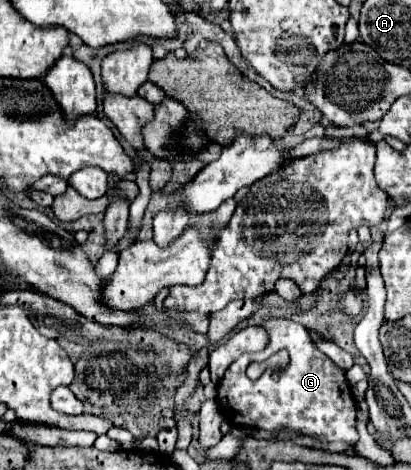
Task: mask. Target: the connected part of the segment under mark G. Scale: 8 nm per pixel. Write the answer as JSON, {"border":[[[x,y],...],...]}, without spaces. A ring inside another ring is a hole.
{"border":[[[269,319],[261,327],[269,335],[267,347],[259,353],[243,353],[237,357],[217,385],[217,401],[223,415],[231,423],[249,429],[287,429],[319,441],[343,441],[347,445],[355,445],[359,439],[355,429],[355,399],[349,393],[345,371],[313,345],[301,323],[289,319]],[[279,349],[289,351],[289,365],[279,371],[277,379],[273,379],[273,375],[263,375],[261,379],[251,381],[245,375],[251,361],[263,361],[269,353],[277,353]]]}

